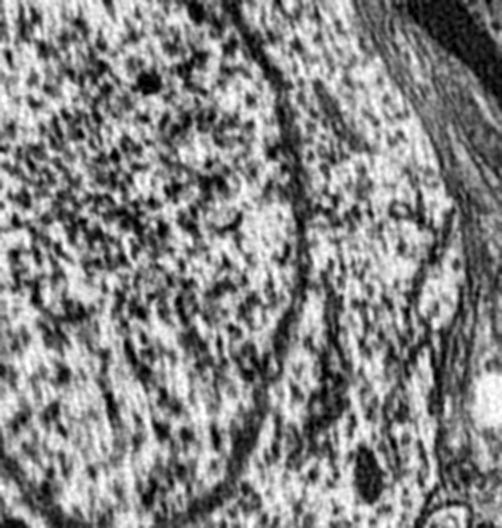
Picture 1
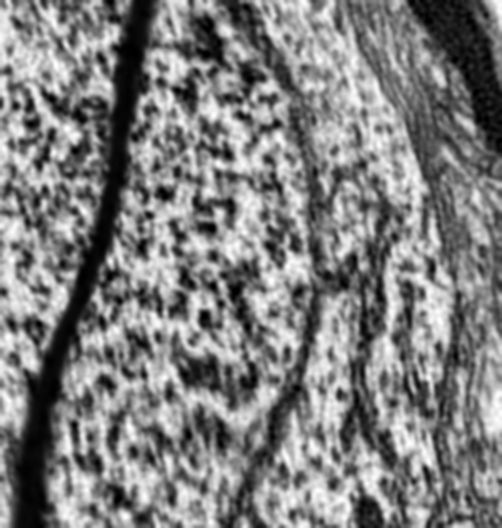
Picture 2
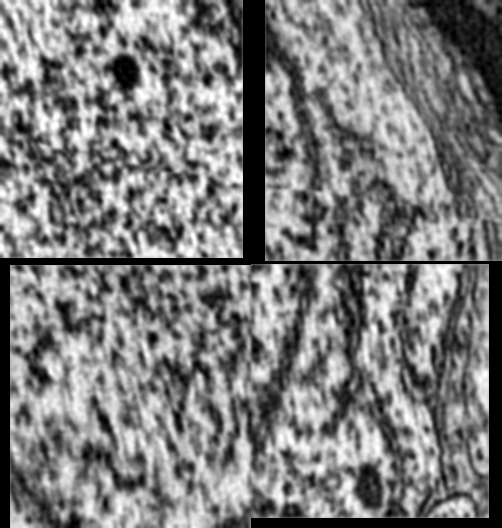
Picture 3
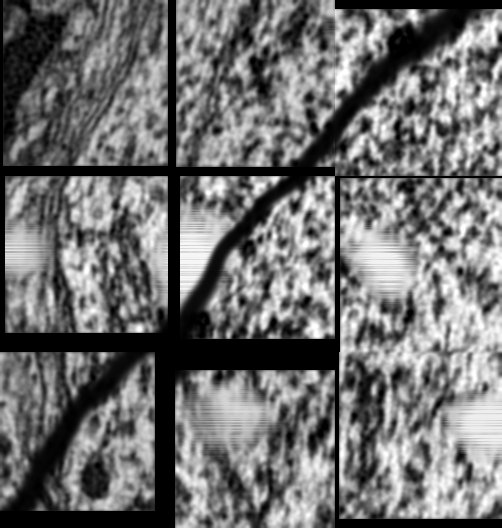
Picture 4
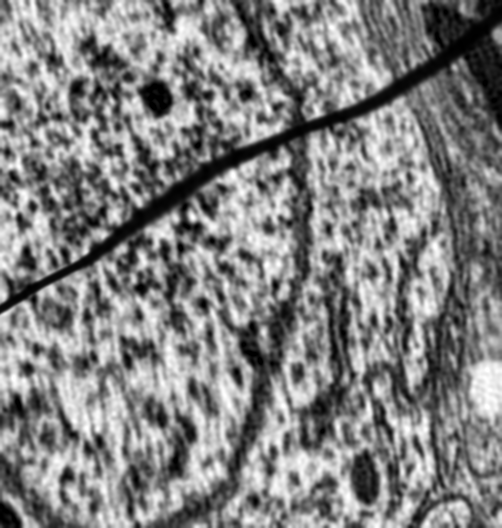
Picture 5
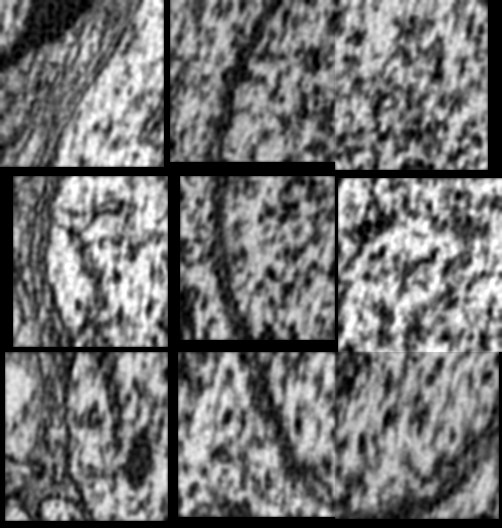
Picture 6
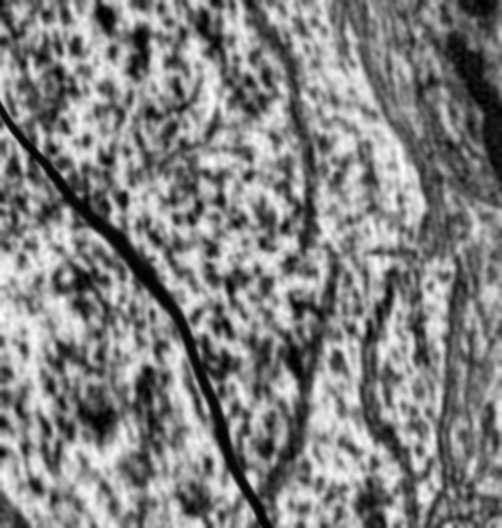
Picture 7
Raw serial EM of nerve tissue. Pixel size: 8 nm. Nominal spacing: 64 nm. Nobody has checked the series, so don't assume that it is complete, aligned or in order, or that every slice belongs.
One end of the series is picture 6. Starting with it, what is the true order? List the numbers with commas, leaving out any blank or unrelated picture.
6, 1, 5, 3, 2, 4, 7

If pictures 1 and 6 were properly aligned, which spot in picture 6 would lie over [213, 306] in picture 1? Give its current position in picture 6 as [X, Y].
[300, 293]

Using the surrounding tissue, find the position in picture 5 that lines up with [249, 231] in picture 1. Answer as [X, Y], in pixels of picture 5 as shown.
[239, 215]

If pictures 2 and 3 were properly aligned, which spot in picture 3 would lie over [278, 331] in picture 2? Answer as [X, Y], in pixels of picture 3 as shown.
[279, 310]

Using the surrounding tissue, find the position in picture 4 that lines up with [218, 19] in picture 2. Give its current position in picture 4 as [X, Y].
[282, 8]

